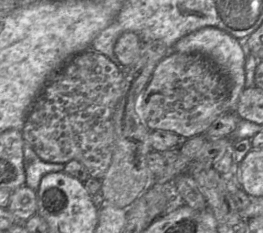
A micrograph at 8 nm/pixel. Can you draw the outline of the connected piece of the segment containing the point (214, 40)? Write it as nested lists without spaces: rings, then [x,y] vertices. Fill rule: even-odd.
[[[204,27],[179,39],[171,49],[209,58],[228,82],[228,111],[235,112],[245,88],[245,44],[214,27]]]

